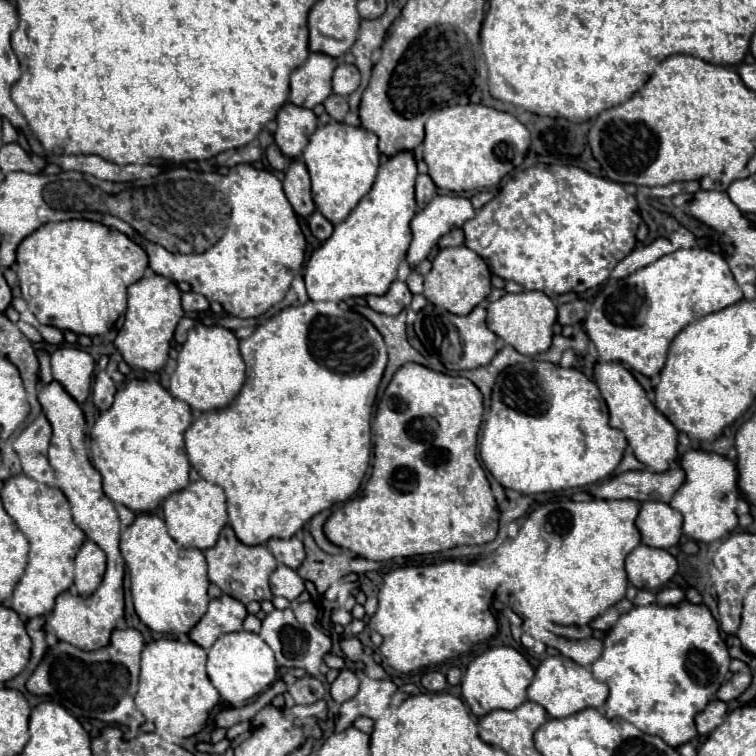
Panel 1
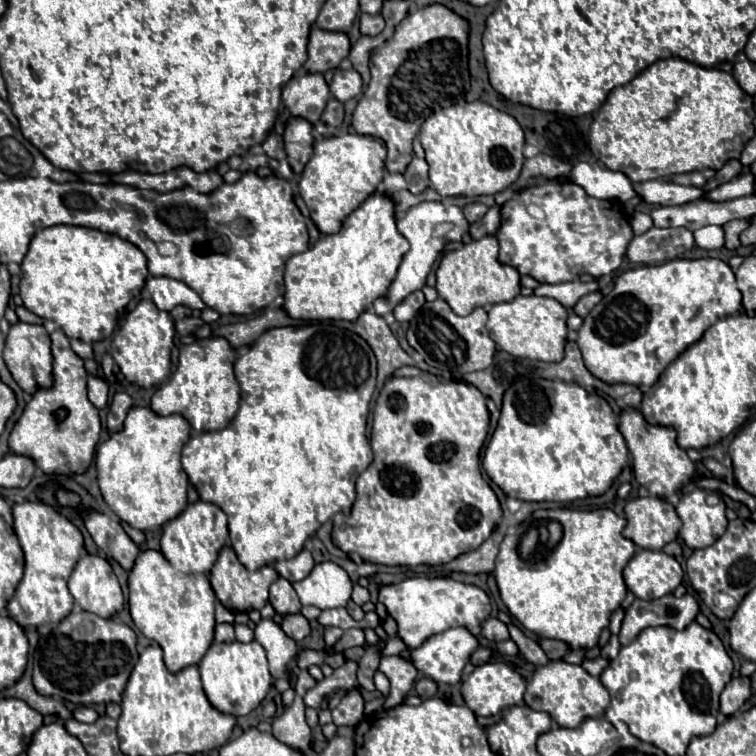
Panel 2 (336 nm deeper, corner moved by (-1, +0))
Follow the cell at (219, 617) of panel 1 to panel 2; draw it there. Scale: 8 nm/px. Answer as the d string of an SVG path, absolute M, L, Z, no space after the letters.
M217 624L215 626L215 642L233 642L233 640L235 640L233 624Z

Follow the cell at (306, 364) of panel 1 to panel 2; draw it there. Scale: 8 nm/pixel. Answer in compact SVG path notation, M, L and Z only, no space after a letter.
M309 322L303 326L281 326L271 328L263 336L259 336L249 350L237 358L235 362L235 374L241 384L241 402L235 418L231 424L223 430L213 432L195 432L191 434L189 442L183 448L181 464L187 472L191 484L197 488L201 500L217 504L229 518L229 536L231 536L231 548L237 552L241 564L247 570L261 568L263 564L273 564L277 560L291 558L301 552L305 540L331 518L335 512L349 512L351 504L355 500L355 480L357 476L371 464L373 452L371 444L367 440L367 414L369 414L369 402L375 392L375 378L377 378L377 360L369 344L359 344L357 334L335 326L333 322Z

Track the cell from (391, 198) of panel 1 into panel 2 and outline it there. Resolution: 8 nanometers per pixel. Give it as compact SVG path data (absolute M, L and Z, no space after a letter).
M371 194L337 234L327 234L301 254L287 260L285 304L295 320L357 320L377 298L387 294L401 258L409 250L395 220L395 202L387 194Z

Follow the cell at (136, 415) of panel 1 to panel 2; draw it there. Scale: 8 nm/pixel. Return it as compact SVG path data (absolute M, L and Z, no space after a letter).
M133 406L123 428L97 448L97 482L107 506L127 524L149 532L161 528L187 506L189 478L181 466L181 448L191 436L191 424L181 414L159 416L151 408Z

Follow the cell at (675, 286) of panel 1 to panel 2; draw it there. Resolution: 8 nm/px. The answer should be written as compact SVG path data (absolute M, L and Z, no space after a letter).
M677 258L661 266L639 266L623 272L613 290L583 318L577 346L583 354L589 372L603 382L627 382L635 386L653 386L659 374L671 364L687 346L703 336L703 332L717 320L737 314L741 310L741 292L735 282L731 266L719 258Z

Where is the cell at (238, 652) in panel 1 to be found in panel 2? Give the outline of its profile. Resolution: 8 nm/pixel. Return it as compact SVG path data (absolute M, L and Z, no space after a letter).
M237 640L223 642L223 644L213 642L207 654L199 662L199 672L203 680L203 690L209 702L217 710L233 714L233 716L243 716L255 710L263 702L263 698L267 696L273 684L273 676L267 666L267 654L257 640L247 644Z

